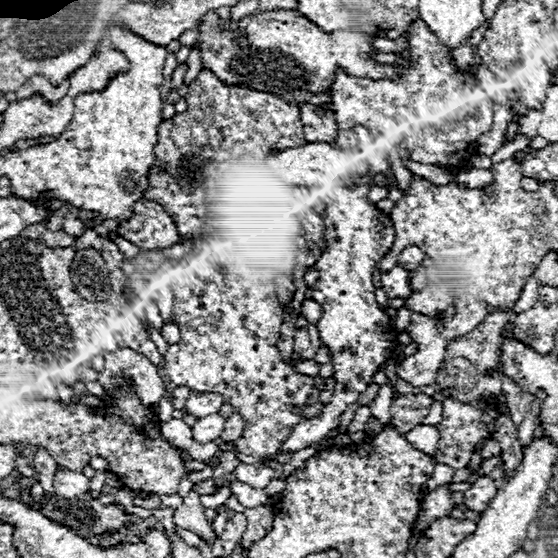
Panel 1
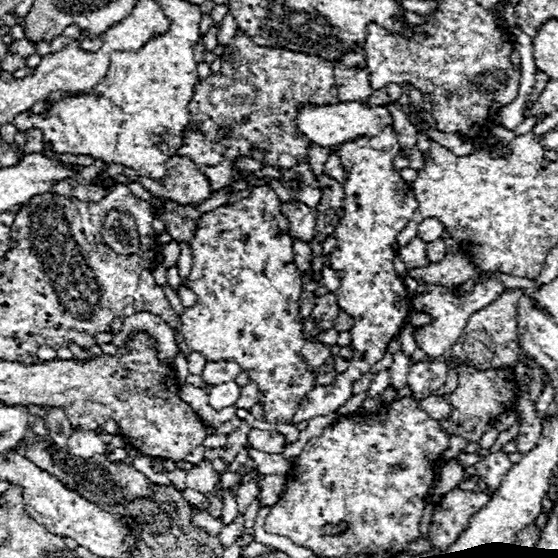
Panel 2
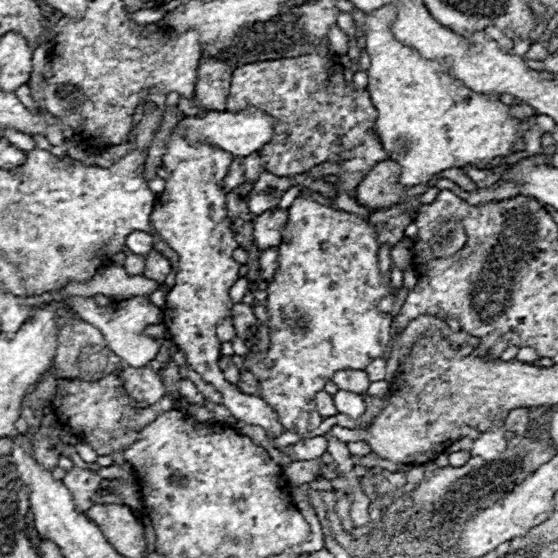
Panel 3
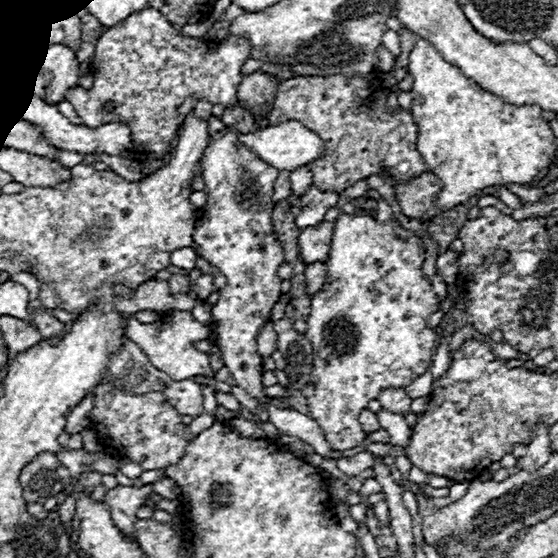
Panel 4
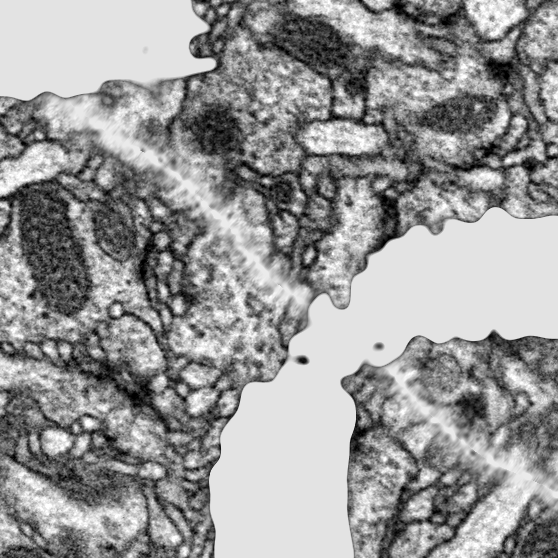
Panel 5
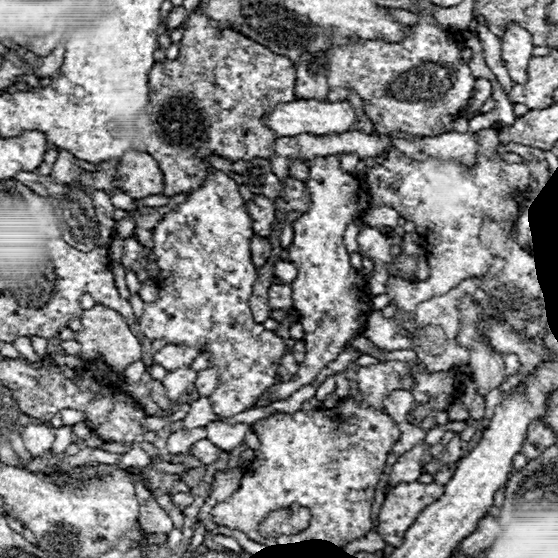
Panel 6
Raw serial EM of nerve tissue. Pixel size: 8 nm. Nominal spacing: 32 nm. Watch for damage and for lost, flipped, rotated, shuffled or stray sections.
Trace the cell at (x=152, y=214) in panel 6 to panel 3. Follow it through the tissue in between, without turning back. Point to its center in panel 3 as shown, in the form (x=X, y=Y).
(x=390, y=223)

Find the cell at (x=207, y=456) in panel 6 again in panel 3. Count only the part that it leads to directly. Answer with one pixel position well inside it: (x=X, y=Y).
(x=298, y=473)

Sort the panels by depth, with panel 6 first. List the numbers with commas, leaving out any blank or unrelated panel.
6, 5, 1, 2, 3, 4

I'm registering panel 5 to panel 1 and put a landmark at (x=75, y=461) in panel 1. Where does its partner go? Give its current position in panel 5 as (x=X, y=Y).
(x=64, y=418)

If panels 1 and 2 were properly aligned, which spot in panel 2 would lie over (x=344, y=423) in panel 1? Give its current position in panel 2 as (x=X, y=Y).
(x=360, y=392)

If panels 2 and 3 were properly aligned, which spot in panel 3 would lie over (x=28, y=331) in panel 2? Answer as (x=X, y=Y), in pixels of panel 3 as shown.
(x=542, y=333)

